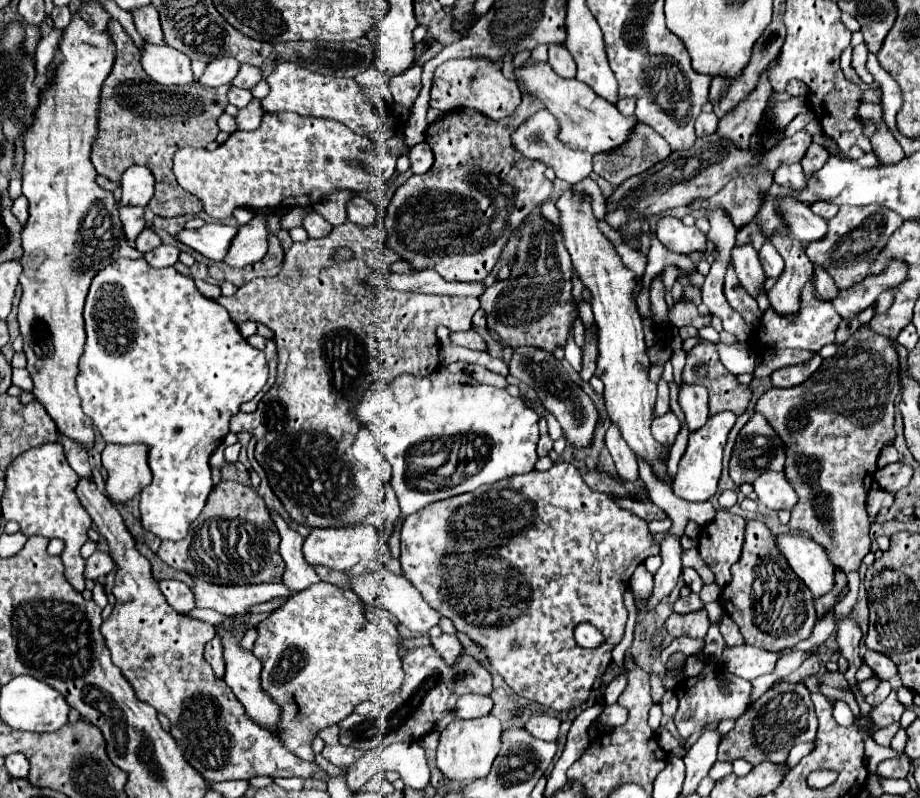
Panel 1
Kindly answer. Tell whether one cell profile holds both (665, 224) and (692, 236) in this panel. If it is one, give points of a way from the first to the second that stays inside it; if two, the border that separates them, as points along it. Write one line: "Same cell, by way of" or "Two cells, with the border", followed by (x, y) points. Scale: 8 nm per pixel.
Same cell, by way of (672, 236)

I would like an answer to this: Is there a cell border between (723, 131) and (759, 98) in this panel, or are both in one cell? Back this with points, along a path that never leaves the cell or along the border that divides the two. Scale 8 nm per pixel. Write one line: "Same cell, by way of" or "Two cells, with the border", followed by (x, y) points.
Same cell, by way of (742, 111)

